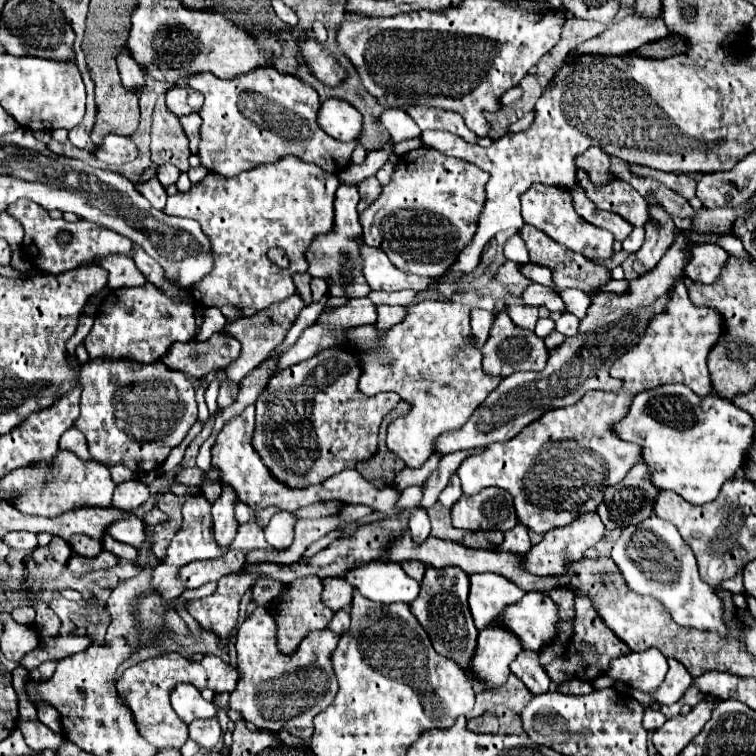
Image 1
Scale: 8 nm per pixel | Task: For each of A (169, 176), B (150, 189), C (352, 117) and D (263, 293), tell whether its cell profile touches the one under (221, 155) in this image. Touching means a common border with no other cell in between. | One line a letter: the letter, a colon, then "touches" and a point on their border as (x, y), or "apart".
A: apart
B: apart
C: touches (327, 133)
D: touches (273, 163)

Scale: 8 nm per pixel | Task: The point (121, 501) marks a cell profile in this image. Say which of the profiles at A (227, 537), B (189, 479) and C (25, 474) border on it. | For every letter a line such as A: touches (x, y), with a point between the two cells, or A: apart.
A: apart
B: apart
C: touches (112, 495)

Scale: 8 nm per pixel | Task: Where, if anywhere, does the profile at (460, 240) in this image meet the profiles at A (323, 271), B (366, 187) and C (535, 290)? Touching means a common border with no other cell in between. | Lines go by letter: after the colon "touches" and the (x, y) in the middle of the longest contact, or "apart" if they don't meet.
A: touches (361, 227)
B: touches (374, 200)
C: apart

